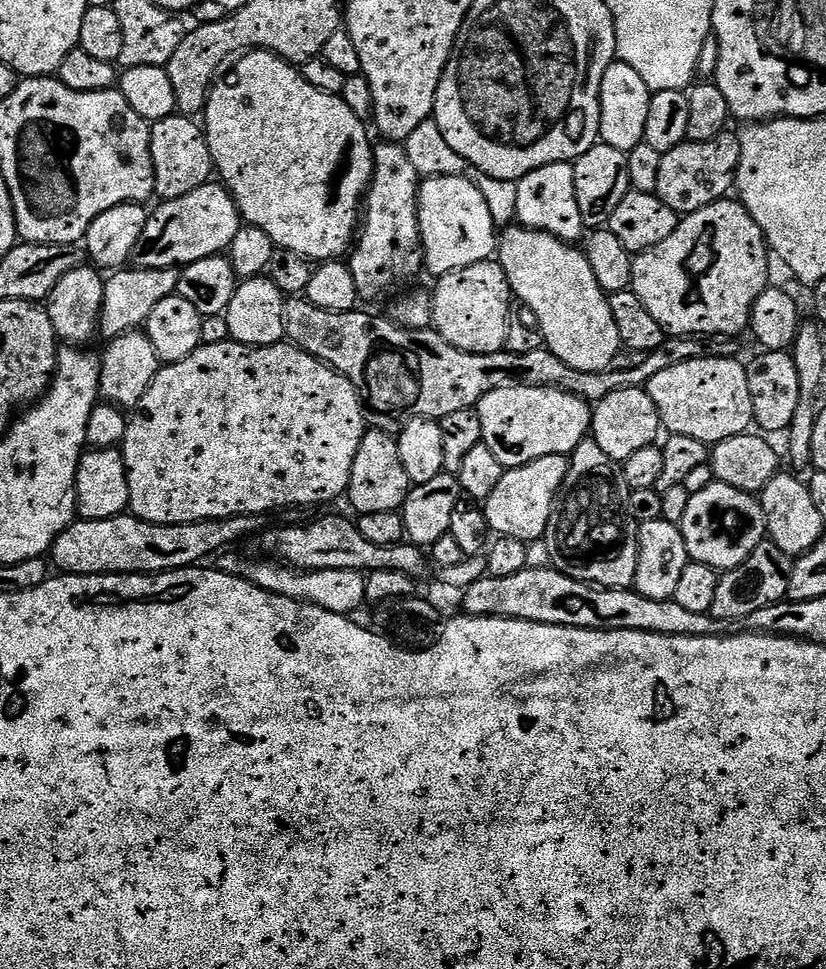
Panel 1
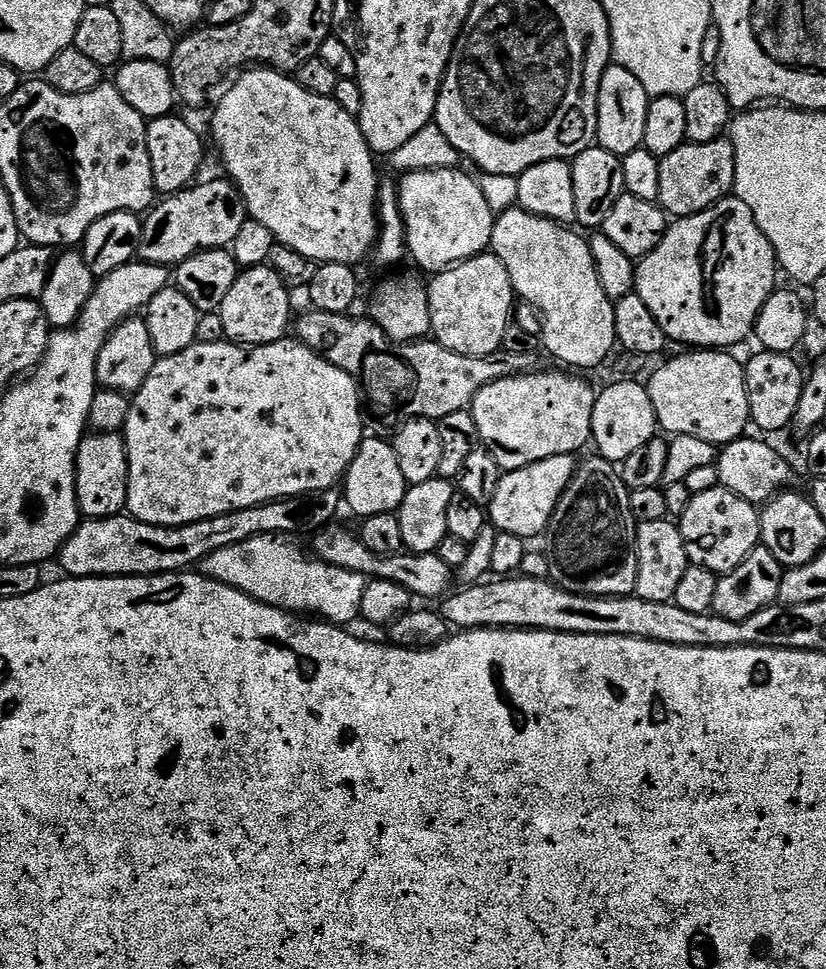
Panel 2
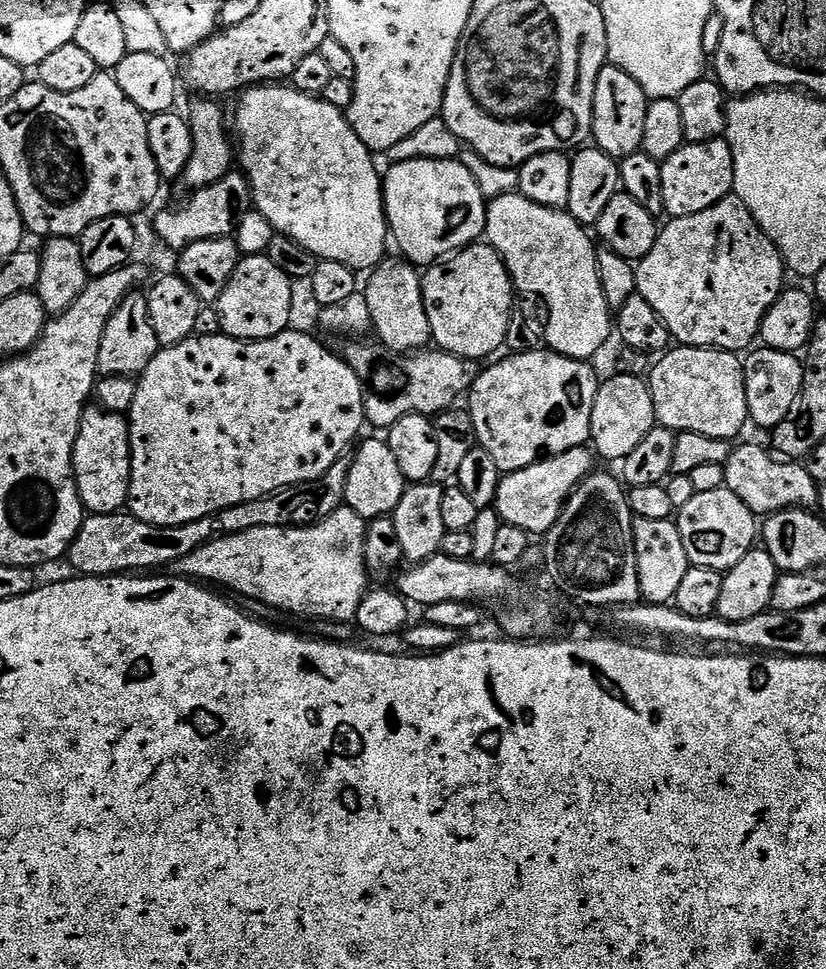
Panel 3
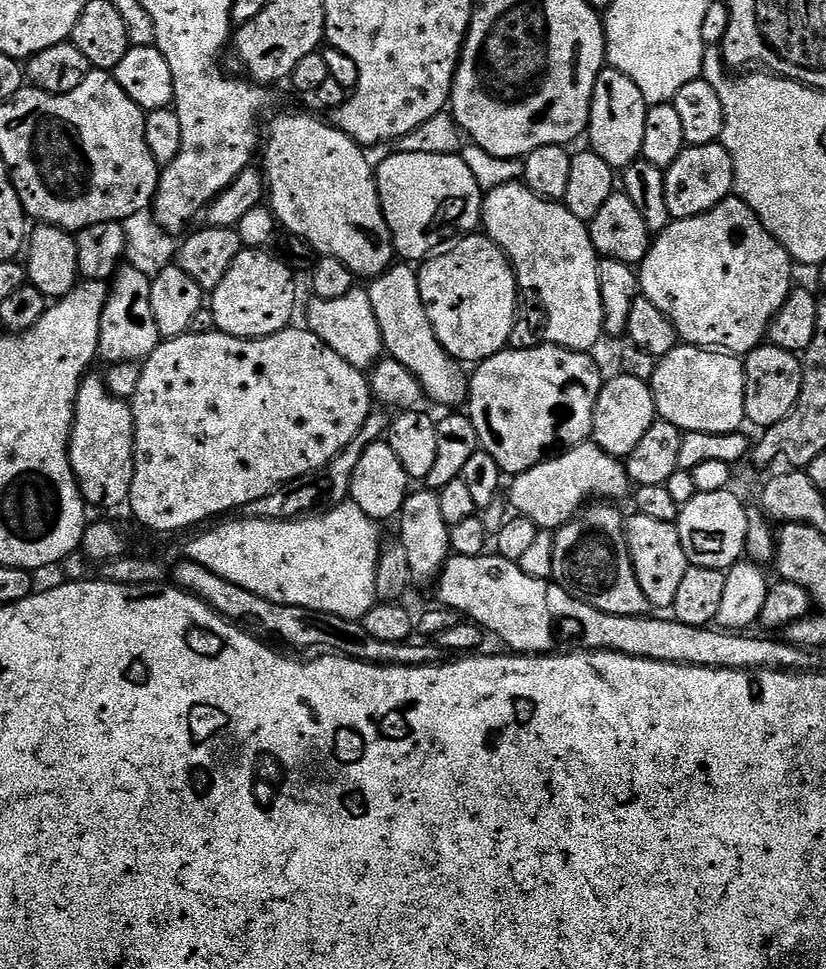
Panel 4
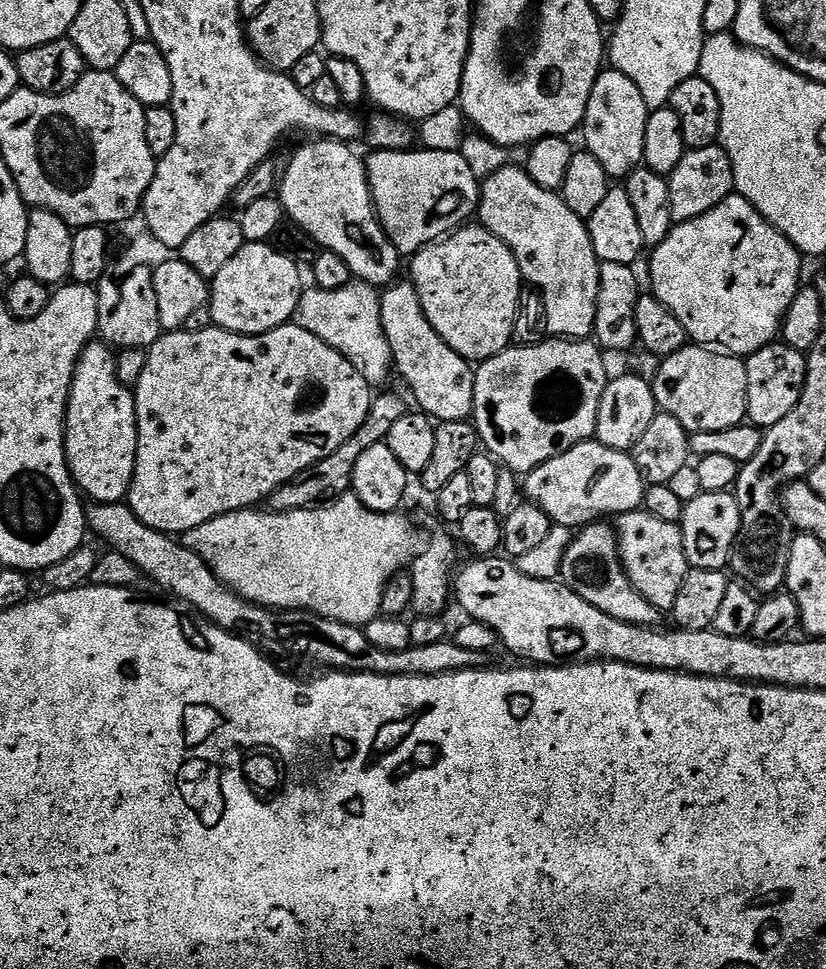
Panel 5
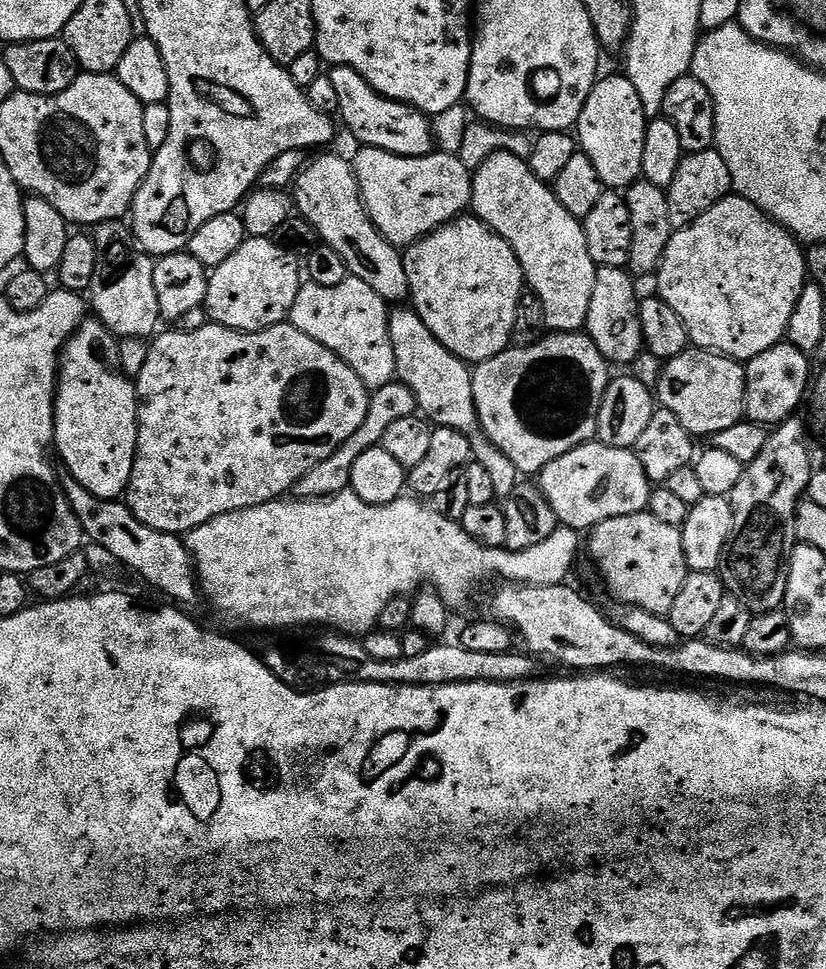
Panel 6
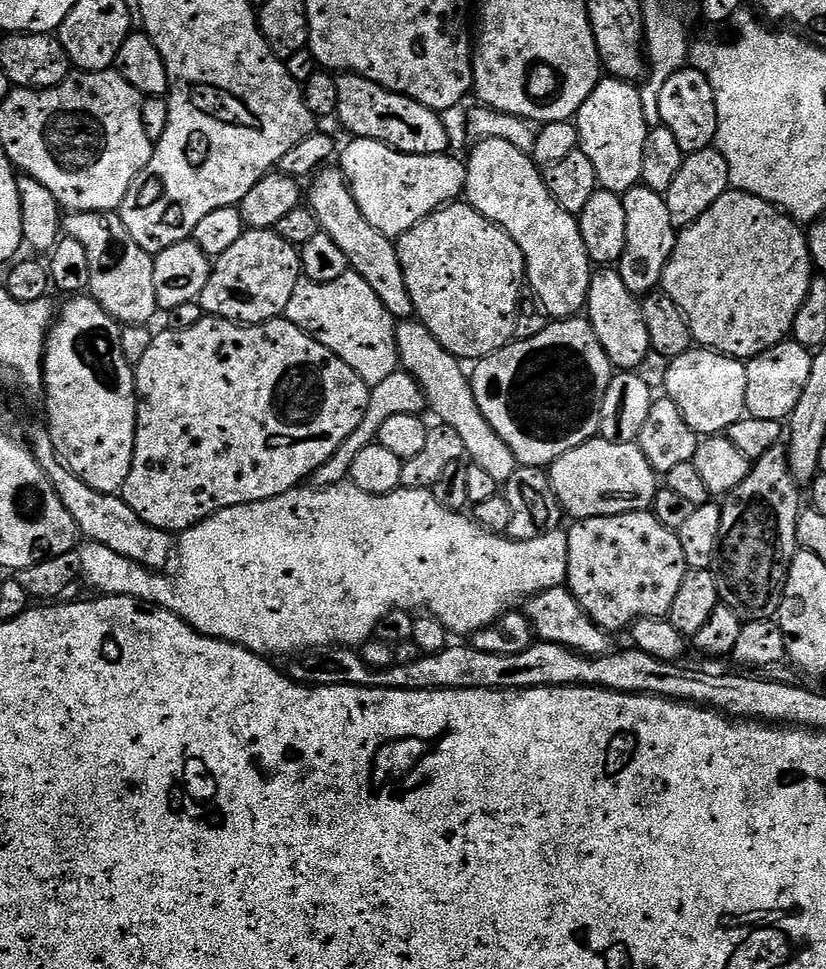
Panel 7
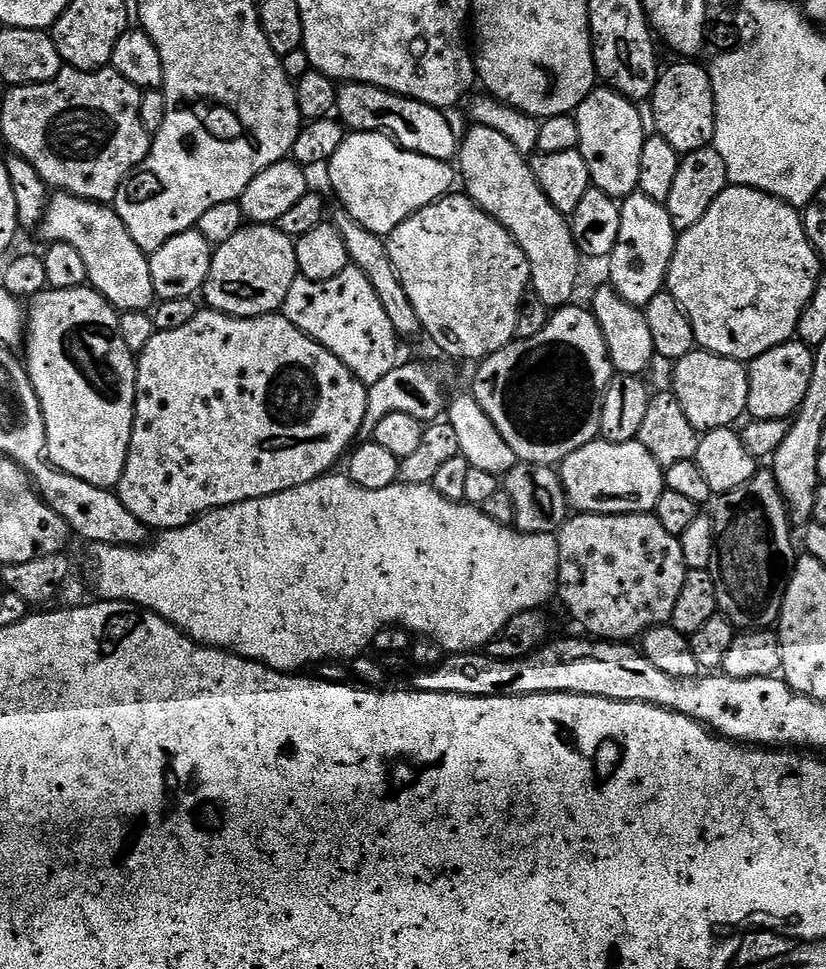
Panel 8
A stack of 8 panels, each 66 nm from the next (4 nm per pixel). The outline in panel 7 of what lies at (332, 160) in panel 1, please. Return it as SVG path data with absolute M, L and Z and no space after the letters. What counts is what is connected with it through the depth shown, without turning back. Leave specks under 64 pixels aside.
M325 167L315 173L312 182L312 193L309 196L307 193L306 203L318 218L320 231L334 238L334 243L342 249L342 254L346 254L349 269L366 278L366 283L374 289L374 294L382 298L382 306L386 306L386 310L390 310L397 321L411 321L416 311L410 290L406 290L406 278L398 262L395 243L374 230L374 226L366 222L366 218L362 218L362 210L358 210L358 202L354 202L351 190L344 183L344 173L339 167Z

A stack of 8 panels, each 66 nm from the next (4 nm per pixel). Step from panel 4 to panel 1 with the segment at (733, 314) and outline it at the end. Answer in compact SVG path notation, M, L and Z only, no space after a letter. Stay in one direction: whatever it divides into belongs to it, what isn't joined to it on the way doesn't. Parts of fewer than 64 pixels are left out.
M725 198L697 212L687 213L680 224L666 238L650 250L639 253L632 261L631 291L642 298L642 306L658 318L665 333L672 336L713 336L722 334L739 337L740 331L752 323L754 302L770 286L768 280L770 249L758 222L736 198Z

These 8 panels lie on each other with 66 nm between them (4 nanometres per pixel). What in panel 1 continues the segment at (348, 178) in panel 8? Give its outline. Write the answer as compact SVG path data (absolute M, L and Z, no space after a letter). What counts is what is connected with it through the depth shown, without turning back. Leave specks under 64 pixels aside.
M467 175L427 177L421 183L418 194L418 222L424 247L424 268L432 278L445 276L466 266L480 264L484 260L492 260L497 255L498 226L494 218L490 218L490 209L486 206L486 198L482 198L482 190L478 190L475 179Z

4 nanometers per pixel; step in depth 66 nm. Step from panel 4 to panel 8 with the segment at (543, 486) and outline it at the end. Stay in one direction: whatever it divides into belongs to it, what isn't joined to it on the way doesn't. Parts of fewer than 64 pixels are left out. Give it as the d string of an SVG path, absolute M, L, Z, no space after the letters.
M597 438L586 446L574 450L574 454L570 454L562 461L558 471L569 505L577 513L589 512L603 516L629 516L631 512L652 514L658 506L658 498L662 498L662 494L666 491L664 469L658 462L654 462L650 450L646 450L646 446L642 446L639 439L615 444L609 440Z

